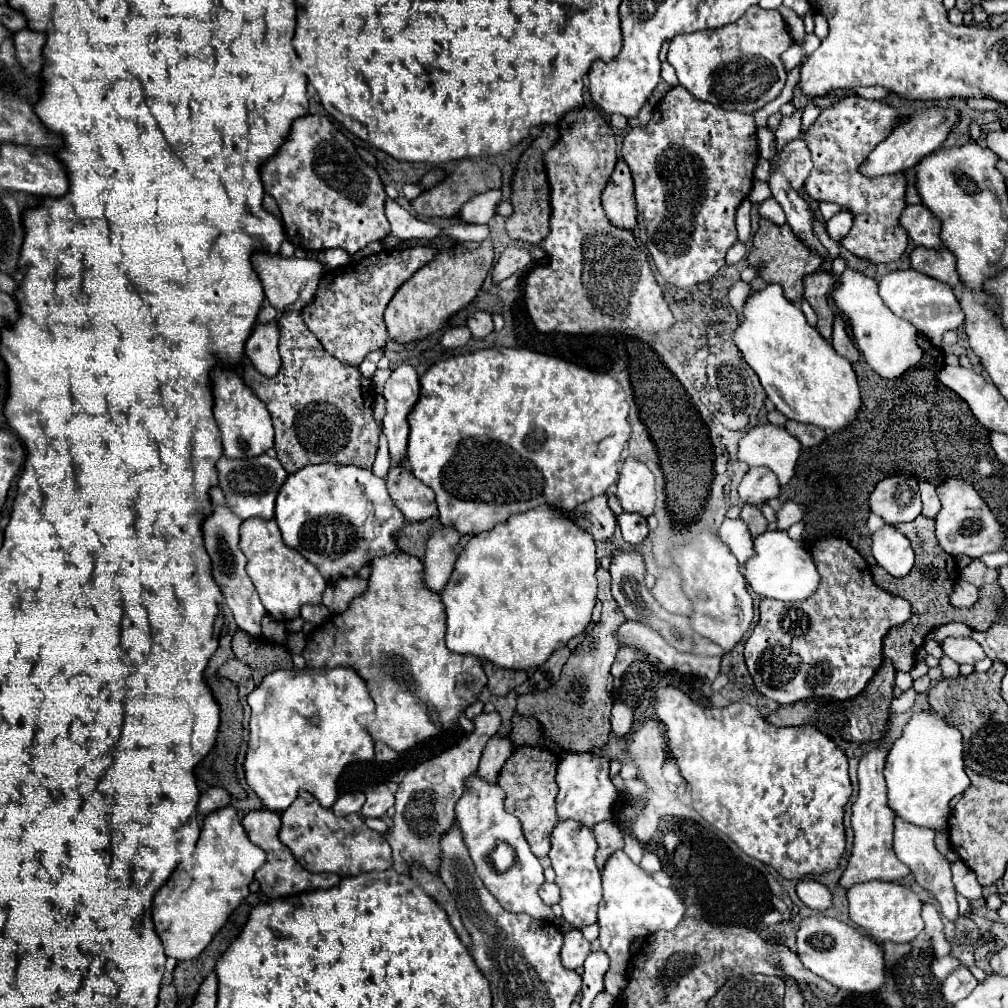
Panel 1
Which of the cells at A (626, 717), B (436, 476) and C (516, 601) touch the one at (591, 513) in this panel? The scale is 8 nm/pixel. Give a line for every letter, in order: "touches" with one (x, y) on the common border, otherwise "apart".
A: apart
B: touches (587, 500)
C: touches (580, 527)

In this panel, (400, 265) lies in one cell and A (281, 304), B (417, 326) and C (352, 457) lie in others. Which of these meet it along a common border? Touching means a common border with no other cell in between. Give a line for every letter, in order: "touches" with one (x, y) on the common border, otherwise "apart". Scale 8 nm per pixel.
A: touches (315, 293)
B: touches (395, 293)
C: touches (322, 345)

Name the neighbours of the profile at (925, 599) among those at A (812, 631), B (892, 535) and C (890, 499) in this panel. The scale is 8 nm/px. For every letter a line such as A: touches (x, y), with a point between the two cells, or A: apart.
A: touches (893, 595)
B: touches (912, 550)
C: touches (907, 521)

